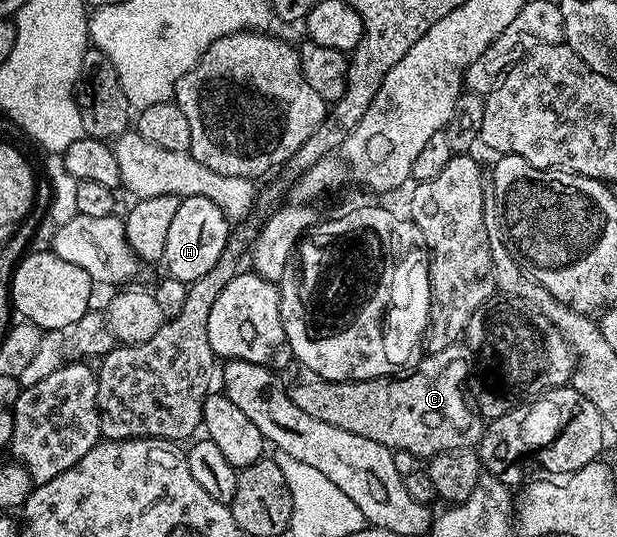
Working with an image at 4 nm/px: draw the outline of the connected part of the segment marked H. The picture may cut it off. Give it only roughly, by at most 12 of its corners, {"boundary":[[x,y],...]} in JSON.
{"boundary":[[181,199],[167,232],[168,278],[193,283],[219,261],[231,221]]}

